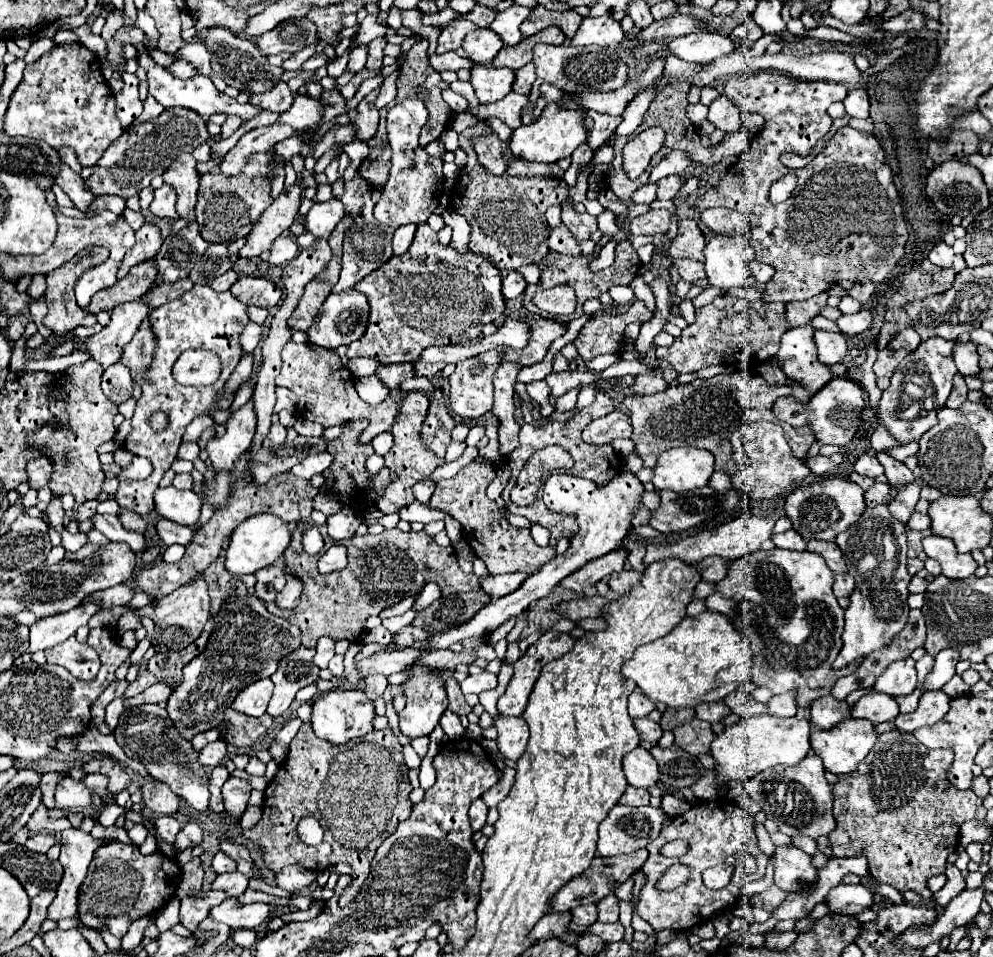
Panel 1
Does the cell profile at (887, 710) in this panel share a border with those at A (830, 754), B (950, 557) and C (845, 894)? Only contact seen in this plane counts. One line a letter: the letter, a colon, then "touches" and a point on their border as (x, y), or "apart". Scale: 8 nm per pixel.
A: touches (863, 718)
B: apart
C: apart

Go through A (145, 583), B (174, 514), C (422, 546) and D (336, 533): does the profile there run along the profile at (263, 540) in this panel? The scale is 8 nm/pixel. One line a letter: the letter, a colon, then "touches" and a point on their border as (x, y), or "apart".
A: touches (260, 513)
B: apart
C: touches (289, 542)
D: apart

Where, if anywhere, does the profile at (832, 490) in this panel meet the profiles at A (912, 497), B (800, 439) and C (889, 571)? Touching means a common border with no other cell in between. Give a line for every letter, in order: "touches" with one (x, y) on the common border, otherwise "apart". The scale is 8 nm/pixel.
A: apart
B: apart
C: touches (851, 524)

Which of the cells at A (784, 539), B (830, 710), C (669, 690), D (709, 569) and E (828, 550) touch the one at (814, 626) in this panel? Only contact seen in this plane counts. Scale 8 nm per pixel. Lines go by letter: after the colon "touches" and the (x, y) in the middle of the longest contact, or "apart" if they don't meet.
A: touches (789, 549)
B: touches (818, 699)
C: touches (741, 635)
D: touches (726, 575)
E: touches (822, 558)

